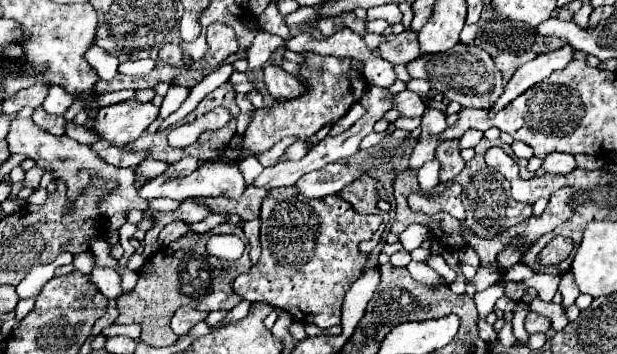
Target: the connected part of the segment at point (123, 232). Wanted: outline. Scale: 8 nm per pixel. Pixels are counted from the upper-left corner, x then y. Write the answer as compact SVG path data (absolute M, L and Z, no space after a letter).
M126 222L119 230L120 244L124 249L124 255L118 260L118 266L126 268L129 258L135 253L135 248L130 244L130 238L138 230L137 225L131 225Z

